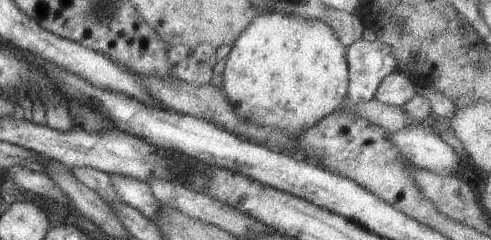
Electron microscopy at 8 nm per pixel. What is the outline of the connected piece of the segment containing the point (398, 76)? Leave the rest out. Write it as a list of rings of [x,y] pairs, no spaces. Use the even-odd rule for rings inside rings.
[[[401,71],[391,72],[379,84],[375,99],[380,102],[399,106],[405,105],[417,94],[419,87]]]

